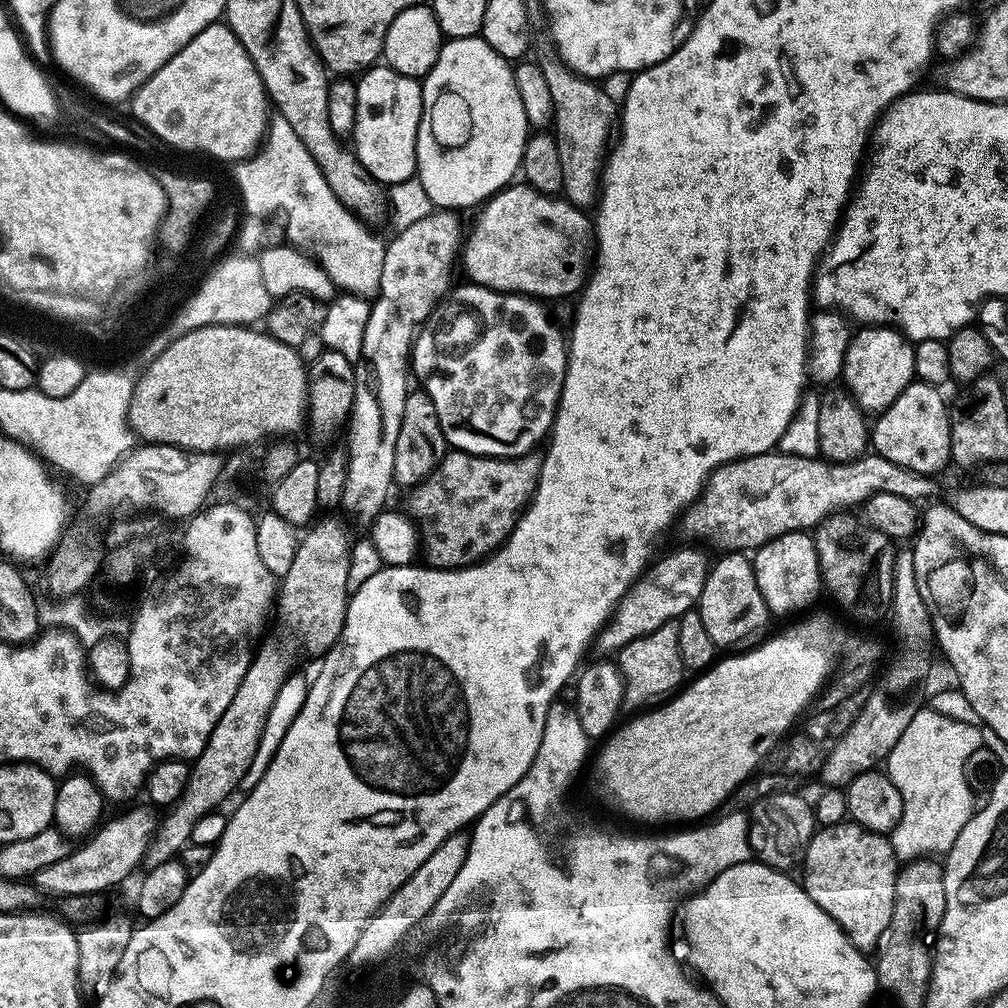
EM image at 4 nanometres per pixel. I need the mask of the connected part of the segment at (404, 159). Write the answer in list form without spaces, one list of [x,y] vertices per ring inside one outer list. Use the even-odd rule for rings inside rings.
[[[373,66],[355,81],[358,102],[356,103],[356,125],[350,133],[356,139],[354,151],[362,166],[382,186],[406,182],[416,175],[416,139],[422,118],[422,84],[417,77],[403,76],[387,66]]]

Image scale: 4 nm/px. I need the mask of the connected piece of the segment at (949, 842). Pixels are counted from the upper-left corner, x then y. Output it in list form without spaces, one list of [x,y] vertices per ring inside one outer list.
[[[921,706],[917,713],[910,720],[910,724],[903,730],[901,738],[894,743],[894,748],[890,750],[886,759],[886,771],[890,779],[894,782],[894,786],[898,786],[898,794],[902,794],[902,818],[897,822],[895,828],[890,833],[892,841],[892,849],[896,851],[897,857],[901,861],[907,862],[917,858],[926,858],[931,854],[947,854],[954,846],[954,842],[958,838],[958,834],[962,834],[962,826],[966,826],[966,822],[971,818],[974,811],[974,803],[972,804],[973,785],[968,782],[968,759],[970,754],[974,754],[978,749],[985,747],[985,733],[979,727],[971,725],[969,722],[955,721],[954,718],[948,718],[944,714],[936,713],[932,707]]]

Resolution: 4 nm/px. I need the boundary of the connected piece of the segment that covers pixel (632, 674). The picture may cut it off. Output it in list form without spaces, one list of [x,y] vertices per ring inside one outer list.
[[[678,623],[663,624],[642,638],[634,638],[634,642],[620,649],[618,667],[624,679],[625,709],[644,710],[675,693],[685,683],[686,675],[682,654],[678,650]]]

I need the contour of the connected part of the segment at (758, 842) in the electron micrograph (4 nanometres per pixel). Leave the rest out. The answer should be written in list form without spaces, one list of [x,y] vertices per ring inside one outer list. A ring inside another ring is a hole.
[[[776,792],[764,797],[750,809],[748,821],[748,841],[755,859],[761,864],[768,864],[777,870],[792,870],[804,858],[804,850],[812,841],[812,834],[818,825],[814,808],[802,797],[793,792]]]

